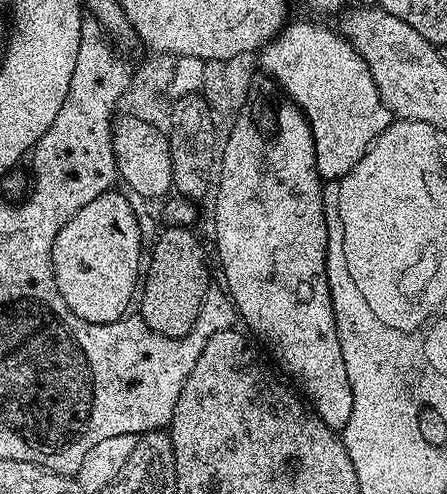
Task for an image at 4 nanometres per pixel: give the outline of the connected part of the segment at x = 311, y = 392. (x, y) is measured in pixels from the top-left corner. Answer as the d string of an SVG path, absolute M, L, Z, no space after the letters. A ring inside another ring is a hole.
M259 94L252 95L251 98L252 106L246 111L246 115L243 115L243 119L239 120L239 127L234 127L226 133L227 145L224 148L222 145L221 159L217 164L219 189L215 188L213 192L213 196L215 194L215 252L219 255L221 274L231 282L227 295L234 302L236 313L241 317L242 323L244 320L257 335L264 336L271 343L276 362L299 383L298 391L305 397L306 403L310 405L315 415L325 422L325 426L342 430L349 422L349 414L353 414L353 390L349 386L349 374L345 374L345 361L342 358L341 343L338 342L337 322L333 314L333 302L327 281L327 223L325 213L321 210L325 184L320 180L317 170L313 134L303 116L303 111L296 104L290 102L274 104L269 97L261 97Z

